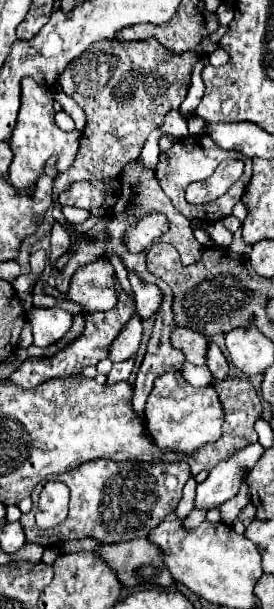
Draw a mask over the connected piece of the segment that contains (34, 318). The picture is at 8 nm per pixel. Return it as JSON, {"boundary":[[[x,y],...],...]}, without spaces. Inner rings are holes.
{"boundary":[[[36,308],[28,310],[28,320],[34,332],[34,344],[44,348],[60,340],[72,326],[72,314],[62,308]]]}

